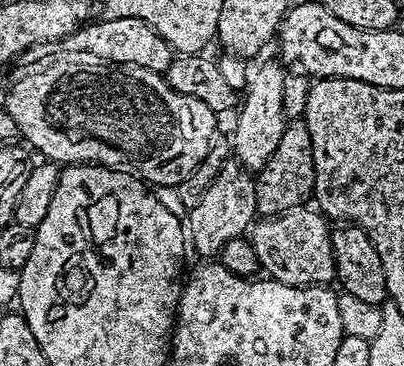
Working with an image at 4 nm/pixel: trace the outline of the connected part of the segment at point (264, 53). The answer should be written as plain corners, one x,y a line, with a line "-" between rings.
273,38
261,45
255,56
245,61
245,83
246,89
243,92
245,103
240,106
238,112
235,135
233,137
233,151
238,160
236,162
248,172
257,173
263,169
269,157
273,155
273,150
277,149
284,129
287,126
287,114
284,109
284,81
287,78
284,64
279,60
281,57
280,43
278,38

